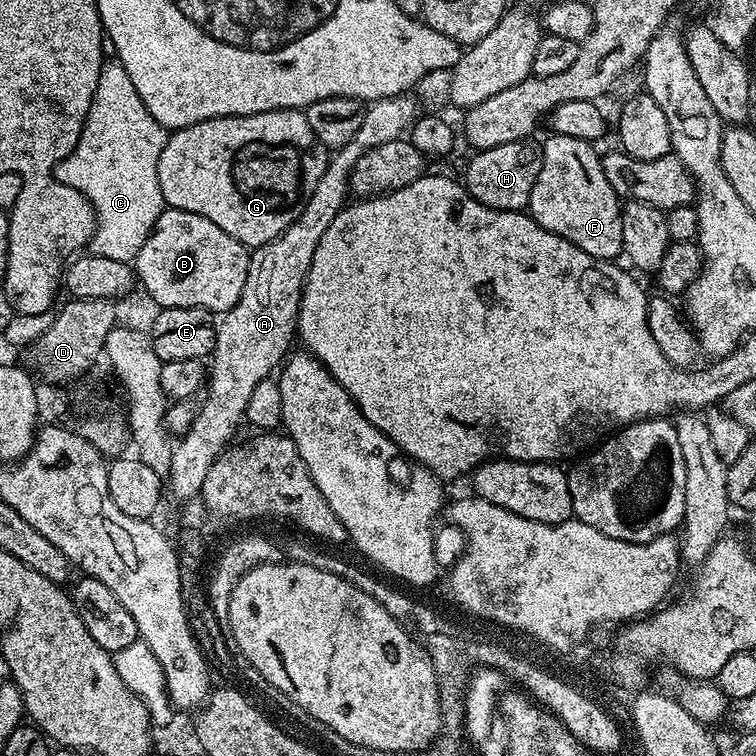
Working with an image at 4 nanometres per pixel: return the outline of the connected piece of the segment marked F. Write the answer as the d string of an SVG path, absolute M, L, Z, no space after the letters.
M555 134L549 135L548 141L542 144L542 170L538 170L538 182L534 182L534 190L530 190L530 202L527 211L533 220L538 222L547 232L558 234L566 242L578 246L586 254L590 254L596 260L609 262L617 259L624 251L622 242L622 207L621 197L606 182L604 162L601 153L595 152L593 145L587 140L578 138L566 138Z

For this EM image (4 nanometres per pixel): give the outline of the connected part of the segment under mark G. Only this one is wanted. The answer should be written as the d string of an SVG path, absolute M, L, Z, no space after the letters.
M285 110L282 112L259 112L249 116L219 116L203 120L197 124L191 124L185 128L177 128L169 135L166 146L162 150L162 158L158 158L158 186L162 186L162 198L169 208L178 210L190 210L190 214L202 214L202 218L210 218L214 226L226 230L230 238L238 238L244 247L249 250L261 248L266 242L278 238L293 222L306 210L306 202L314 194L314 186L322 182L322 174L326 170L330 159L329 149L318 142L314 130L310 130L310 122L306 122L303 111Z

